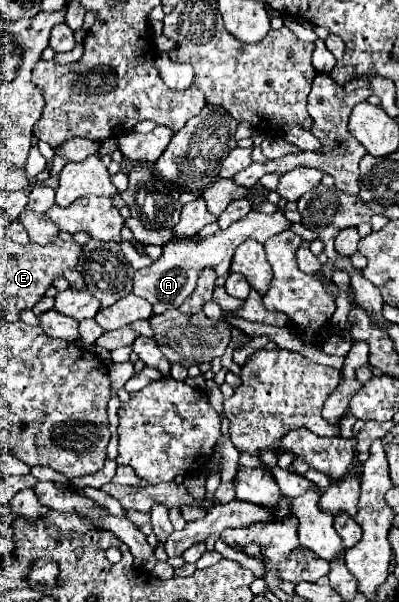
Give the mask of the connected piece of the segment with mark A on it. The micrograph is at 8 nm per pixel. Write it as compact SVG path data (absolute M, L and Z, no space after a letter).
M276 210L274 214L262 214L262 212L250 212L246 214L242 220L234 222L230 228L226 230L218 230L216 234L208 236L204 242L200 244L190 244L190 242L170 242L164 246L164 254L152 262L150 266L136 270L134 272L134 290L132 294L148 300L152 304L152 312L154 314L162 314L168 308L180 308L180 304L190 296L190 292L194 290L194 284L198 280L198 274L204 268L214 268L218 276L228 274L230 270L230 262L232 256L236 252L236 248L248 240L254 238L256 242L264 244L268 238L272 238L274 234L280 234L284 230L288 230L292 226L292 222L284 216L282 210Z

